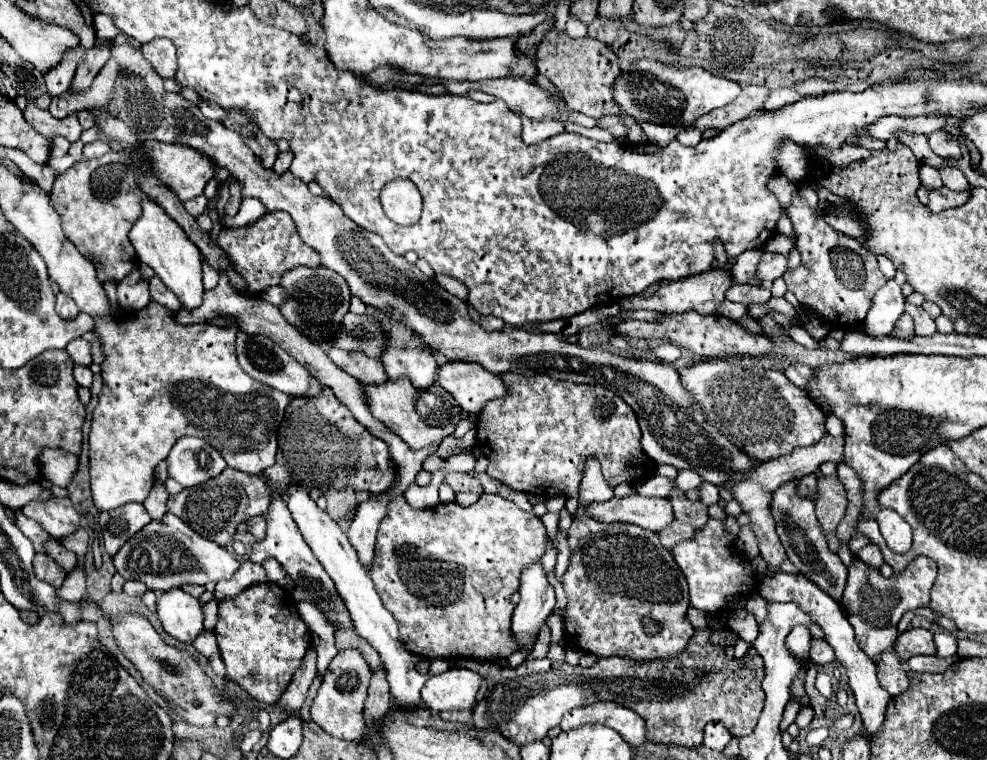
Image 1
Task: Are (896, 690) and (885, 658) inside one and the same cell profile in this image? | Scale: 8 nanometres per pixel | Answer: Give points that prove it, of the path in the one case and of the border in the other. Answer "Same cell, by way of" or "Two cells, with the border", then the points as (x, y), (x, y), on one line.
Same cell, by way of (895, 689), (895, 675)

